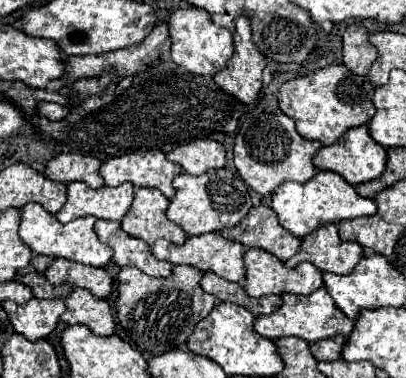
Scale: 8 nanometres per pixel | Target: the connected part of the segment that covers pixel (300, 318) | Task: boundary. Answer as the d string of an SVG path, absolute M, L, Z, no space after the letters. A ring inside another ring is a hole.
M321 288L319 292L313 292L309 296L281 294L281 300L283 300L281 306L273 314L255 318L255 330L263 338L277 340L283 336L297 336L297 338L303 338L305 342L317 342L317 340L323 340L323 338L329 338L335 334L349 336L353 330L353 320L349 320L345 314L341 314L337 310L335 302L331 300L331 296L327 294L325 288Z

